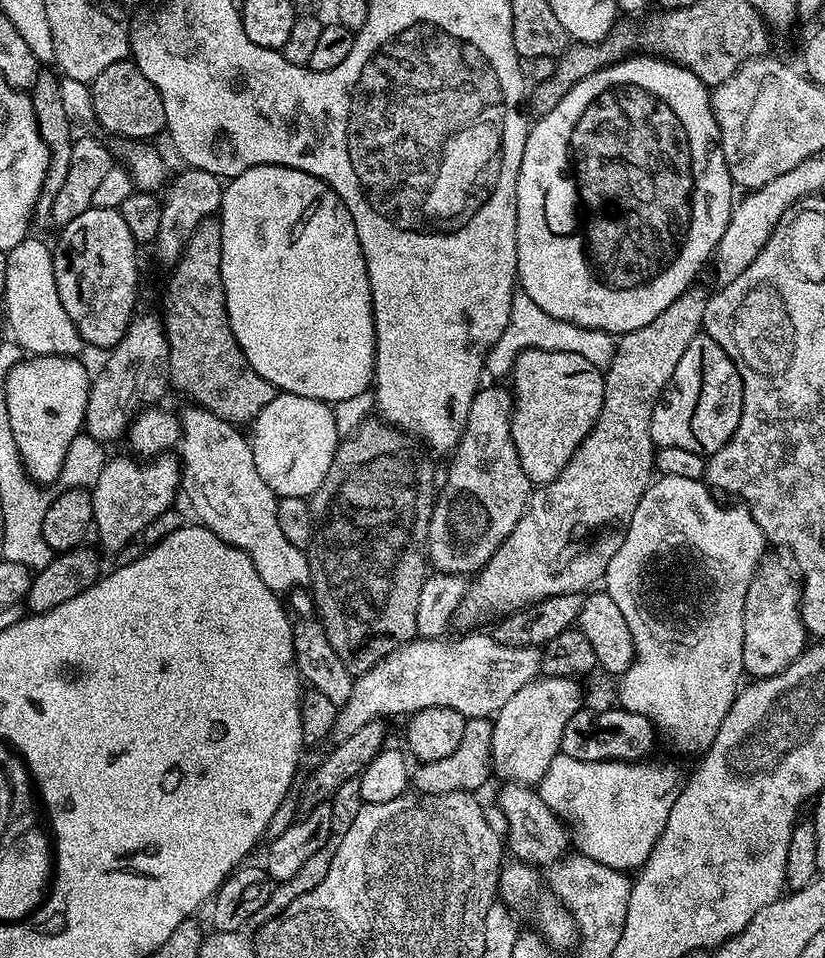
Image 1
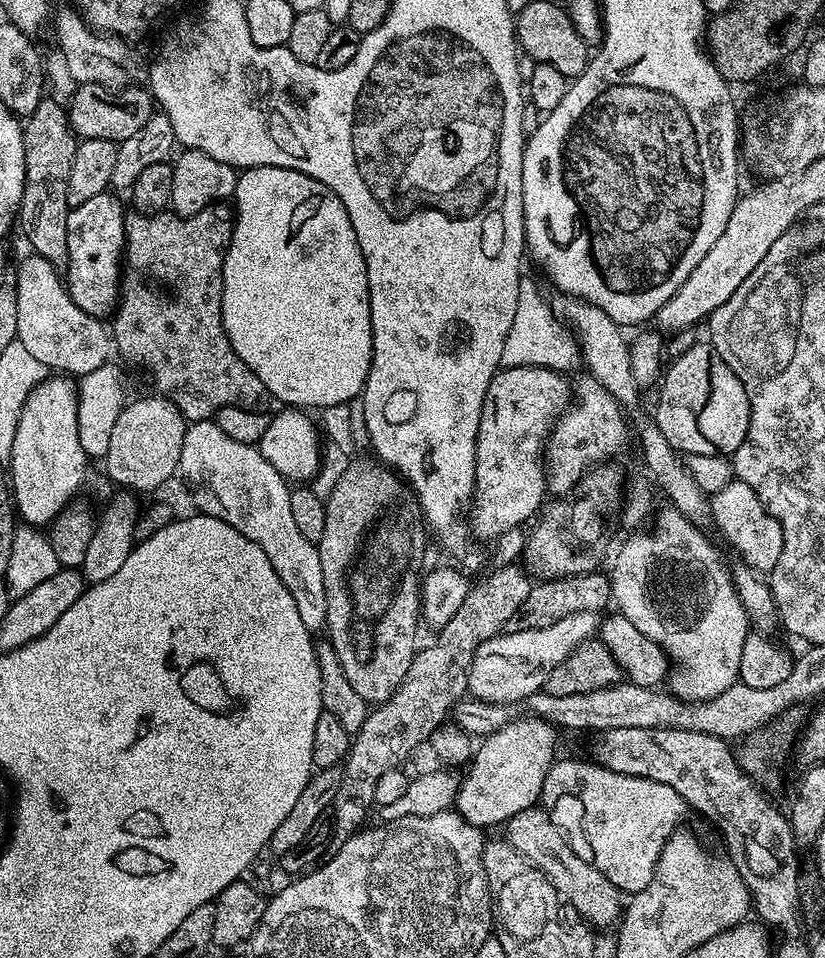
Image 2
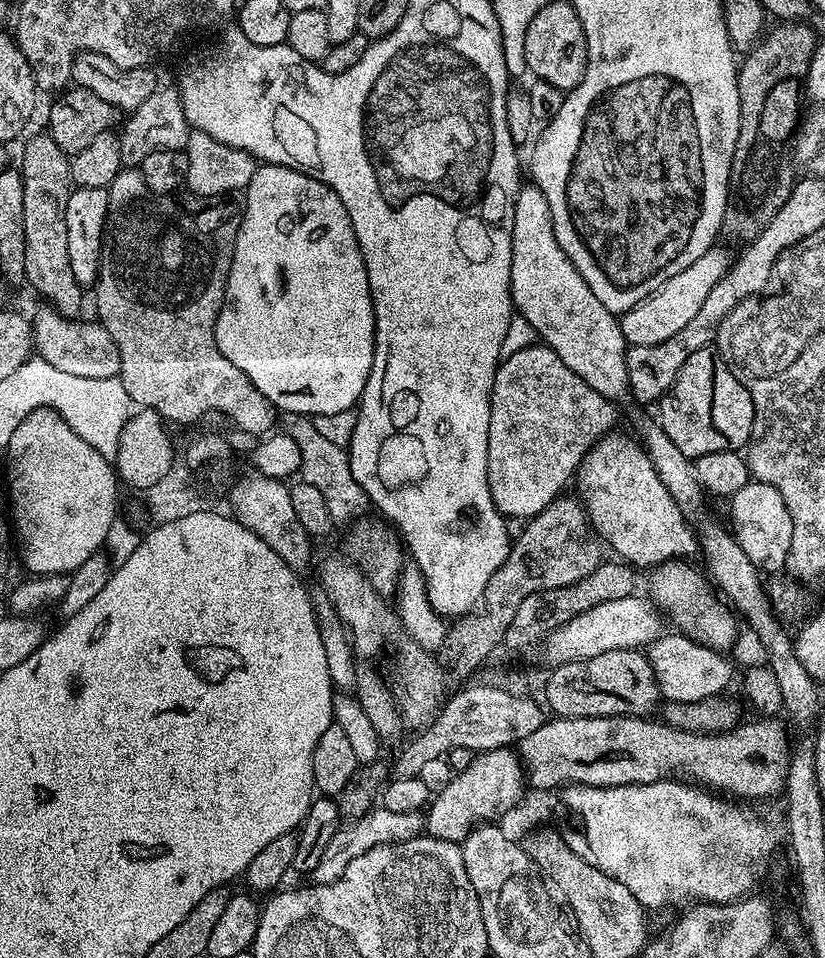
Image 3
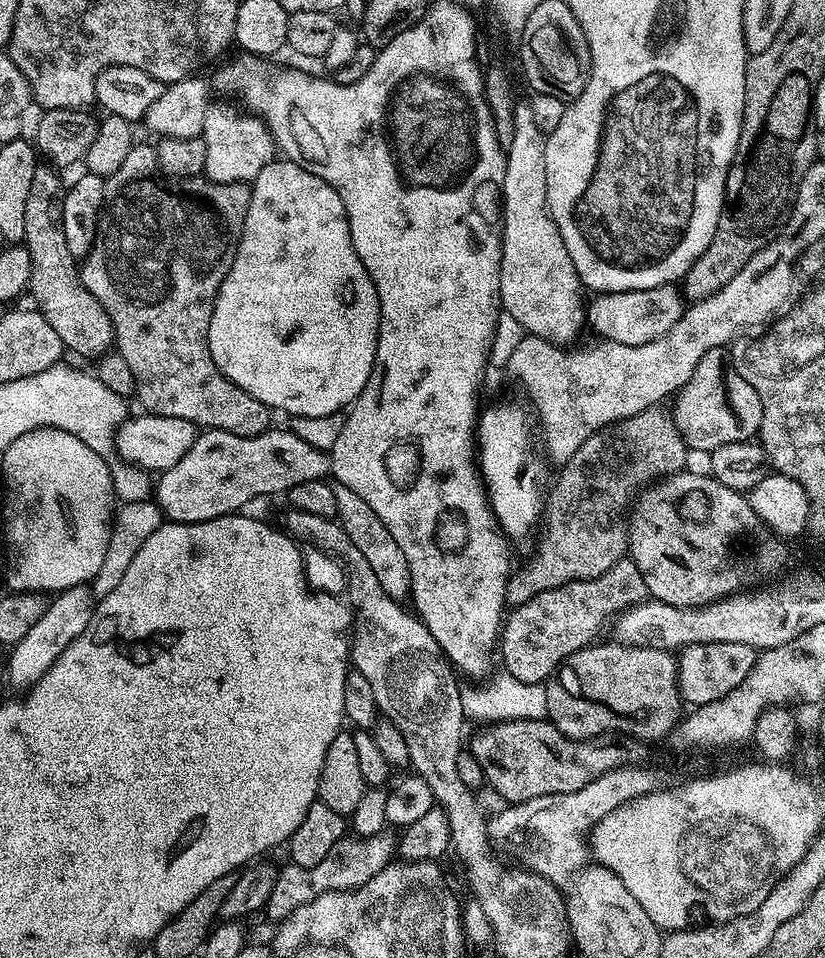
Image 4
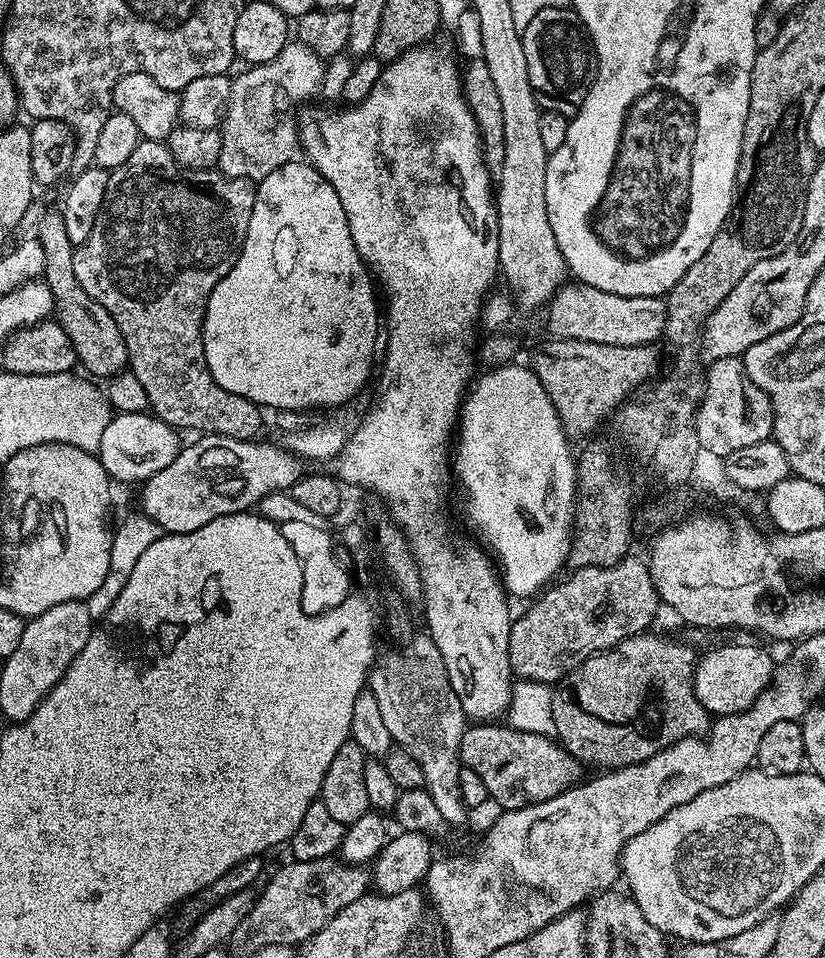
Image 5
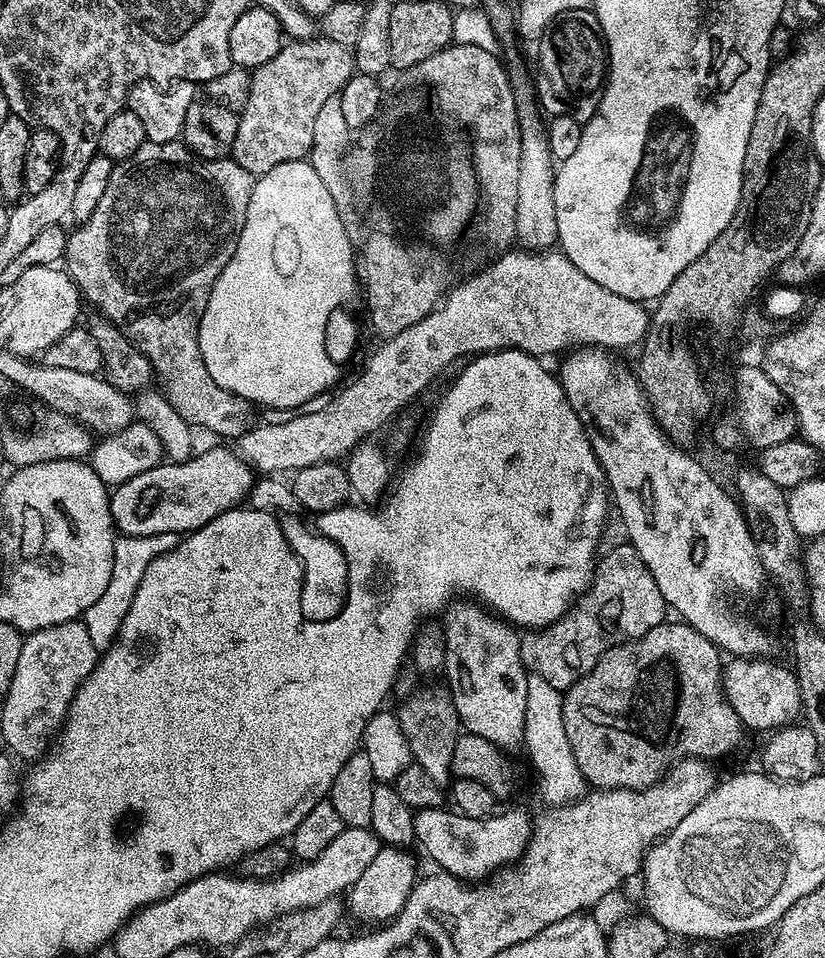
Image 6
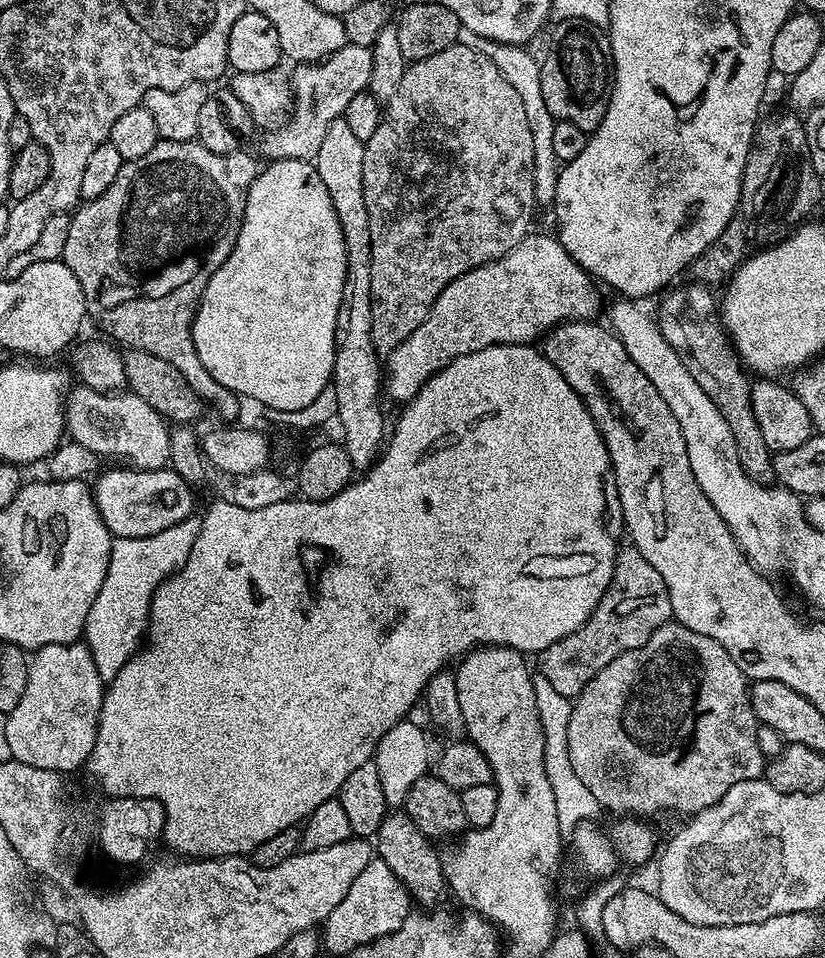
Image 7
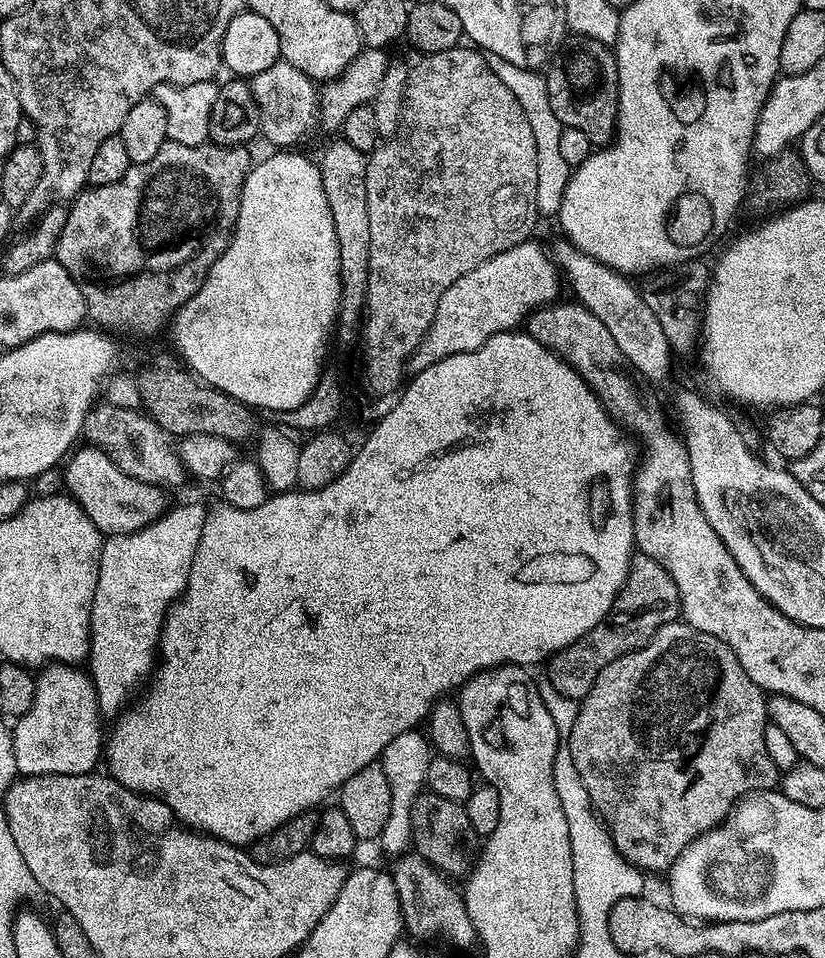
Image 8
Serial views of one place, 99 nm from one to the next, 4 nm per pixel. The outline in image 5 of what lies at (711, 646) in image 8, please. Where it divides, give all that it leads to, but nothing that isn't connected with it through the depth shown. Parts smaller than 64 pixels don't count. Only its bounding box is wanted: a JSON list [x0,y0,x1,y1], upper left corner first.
[552,635,710,770]

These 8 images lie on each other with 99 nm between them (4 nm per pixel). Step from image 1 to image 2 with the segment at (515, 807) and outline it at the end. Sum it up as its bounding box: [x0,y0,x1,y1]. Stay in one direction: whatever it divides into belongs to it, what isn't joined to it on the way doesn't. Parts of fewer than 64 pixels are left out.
[506,806,622,928]

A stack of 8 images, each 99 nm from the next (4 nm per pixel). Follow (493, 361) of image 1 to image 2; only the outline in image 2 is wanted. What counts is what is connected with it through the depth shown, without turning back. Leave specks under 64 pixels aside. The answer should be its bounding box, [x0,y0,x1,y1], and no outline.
[500,278,582,370]

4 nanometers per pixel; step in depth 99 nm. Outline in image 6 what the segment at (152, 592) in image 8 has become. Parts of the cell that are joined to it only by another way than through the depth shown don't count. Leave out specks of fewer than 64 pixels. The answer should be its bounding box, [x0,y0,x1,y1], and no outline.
[82,532,178,650]

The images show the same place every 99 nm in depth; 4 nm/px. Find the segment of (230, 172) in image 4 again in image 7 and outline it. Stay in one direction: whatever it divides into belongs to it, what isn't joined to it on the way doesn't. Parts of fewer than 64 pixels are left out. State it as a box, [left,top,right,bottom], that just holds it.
[259,43,372,162]

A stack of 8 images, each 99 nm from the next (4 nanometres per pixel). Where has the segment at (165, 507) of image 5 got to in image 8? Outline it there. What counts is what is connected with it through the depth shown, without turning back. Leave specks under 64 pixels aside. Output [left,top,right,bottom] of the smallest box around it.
[62,447,166,537]

